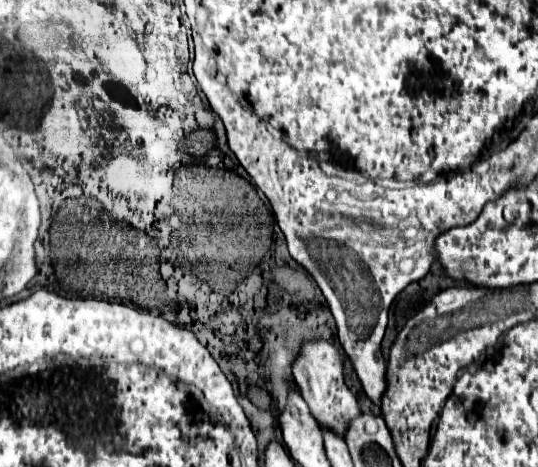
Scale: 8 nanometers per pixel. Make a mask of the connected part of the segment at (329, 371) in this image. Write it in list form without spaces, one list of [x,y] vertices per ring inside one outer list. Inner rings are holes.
[[[310,341],[302,345],[302,351],[298,355],[298,359],[292,365],[292,373],[294,379],[300,387],[300,393],[304,397],[304,401],[310,407],[312,417],[324,427],[330,429],[334,433],[338,433],[338,437],[344,437],[350,421],[354,417],[360,417],[360,405],[356,395],[346,387],[344,383],[344,371],[342,371],[342,353],[328,341]]]

